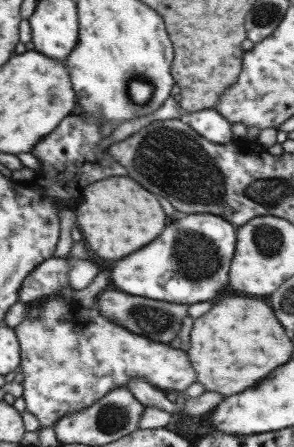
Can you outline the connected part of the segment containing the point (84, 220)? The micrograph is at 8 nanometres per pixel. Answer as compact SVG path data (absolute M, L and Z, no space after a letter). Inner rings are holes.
M128 177L100 179L82 189L82 201L76 207L76 223L86 245L102 259L122 259L150 243L166 225L164 213L152 193Z

